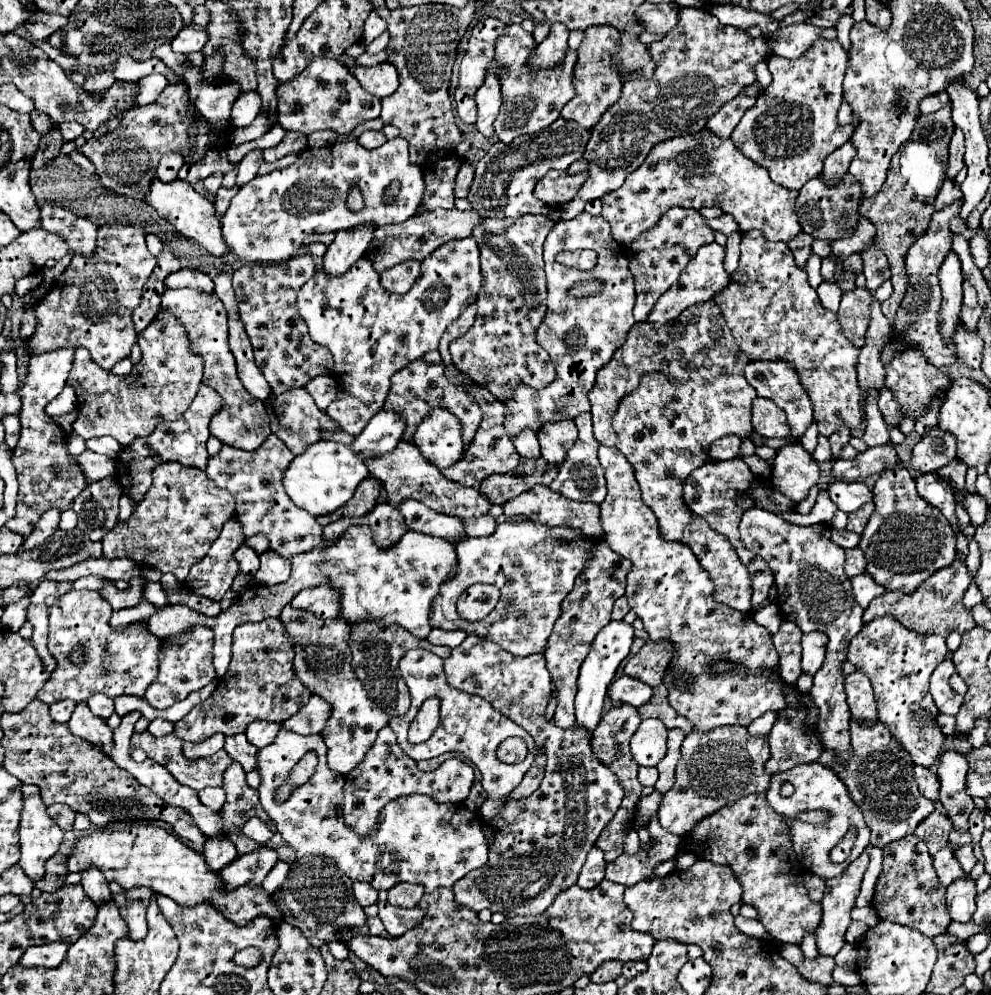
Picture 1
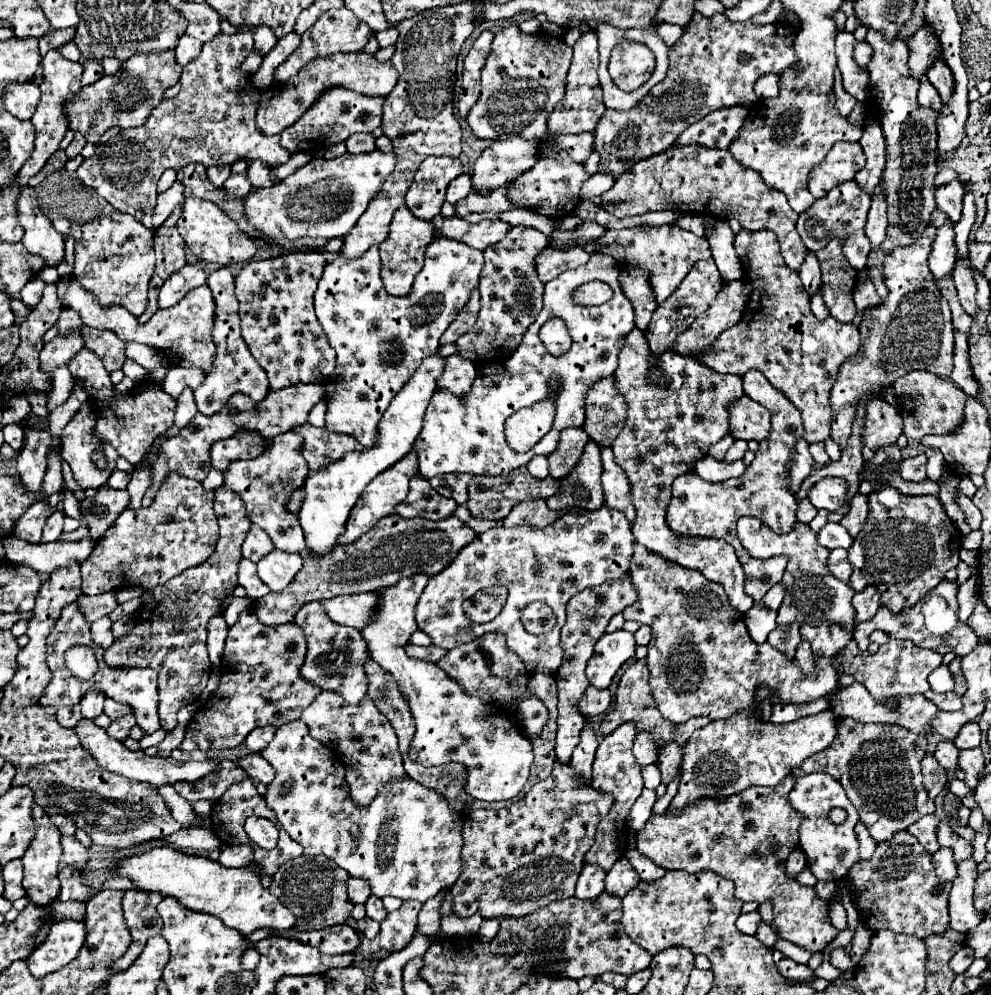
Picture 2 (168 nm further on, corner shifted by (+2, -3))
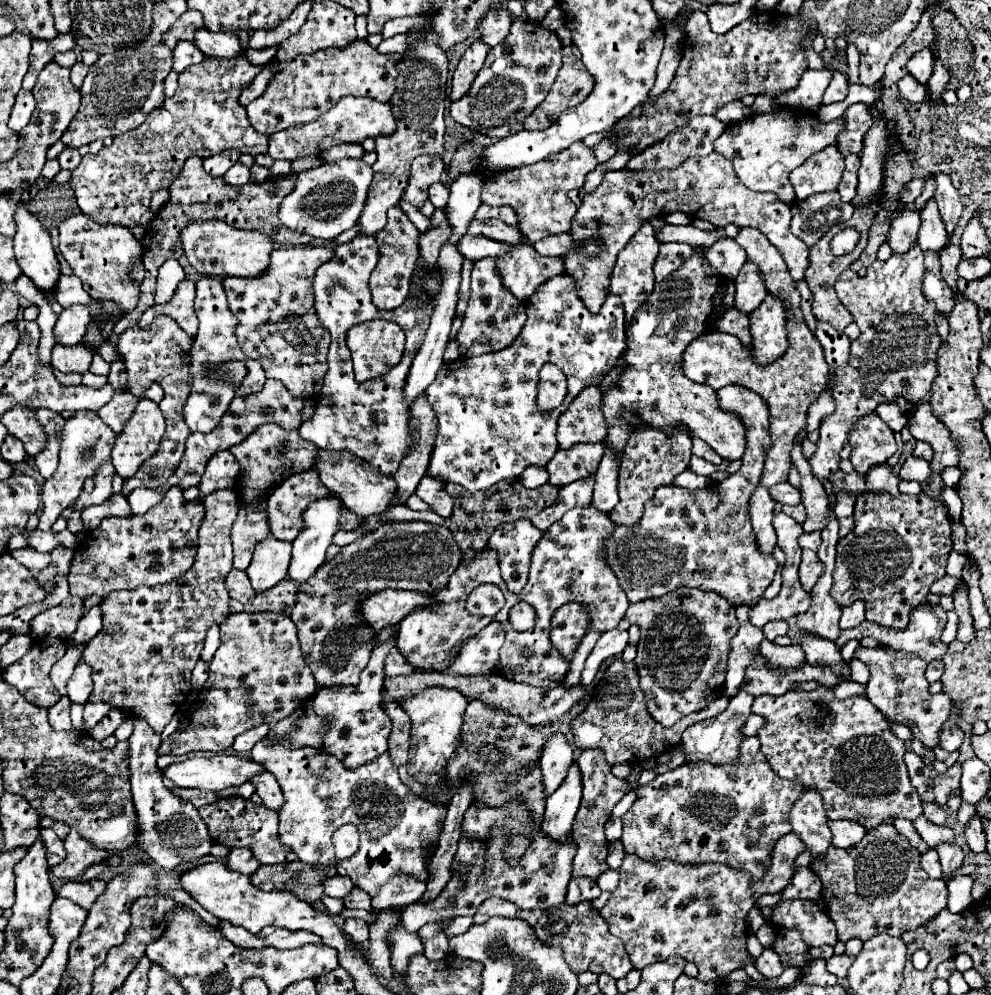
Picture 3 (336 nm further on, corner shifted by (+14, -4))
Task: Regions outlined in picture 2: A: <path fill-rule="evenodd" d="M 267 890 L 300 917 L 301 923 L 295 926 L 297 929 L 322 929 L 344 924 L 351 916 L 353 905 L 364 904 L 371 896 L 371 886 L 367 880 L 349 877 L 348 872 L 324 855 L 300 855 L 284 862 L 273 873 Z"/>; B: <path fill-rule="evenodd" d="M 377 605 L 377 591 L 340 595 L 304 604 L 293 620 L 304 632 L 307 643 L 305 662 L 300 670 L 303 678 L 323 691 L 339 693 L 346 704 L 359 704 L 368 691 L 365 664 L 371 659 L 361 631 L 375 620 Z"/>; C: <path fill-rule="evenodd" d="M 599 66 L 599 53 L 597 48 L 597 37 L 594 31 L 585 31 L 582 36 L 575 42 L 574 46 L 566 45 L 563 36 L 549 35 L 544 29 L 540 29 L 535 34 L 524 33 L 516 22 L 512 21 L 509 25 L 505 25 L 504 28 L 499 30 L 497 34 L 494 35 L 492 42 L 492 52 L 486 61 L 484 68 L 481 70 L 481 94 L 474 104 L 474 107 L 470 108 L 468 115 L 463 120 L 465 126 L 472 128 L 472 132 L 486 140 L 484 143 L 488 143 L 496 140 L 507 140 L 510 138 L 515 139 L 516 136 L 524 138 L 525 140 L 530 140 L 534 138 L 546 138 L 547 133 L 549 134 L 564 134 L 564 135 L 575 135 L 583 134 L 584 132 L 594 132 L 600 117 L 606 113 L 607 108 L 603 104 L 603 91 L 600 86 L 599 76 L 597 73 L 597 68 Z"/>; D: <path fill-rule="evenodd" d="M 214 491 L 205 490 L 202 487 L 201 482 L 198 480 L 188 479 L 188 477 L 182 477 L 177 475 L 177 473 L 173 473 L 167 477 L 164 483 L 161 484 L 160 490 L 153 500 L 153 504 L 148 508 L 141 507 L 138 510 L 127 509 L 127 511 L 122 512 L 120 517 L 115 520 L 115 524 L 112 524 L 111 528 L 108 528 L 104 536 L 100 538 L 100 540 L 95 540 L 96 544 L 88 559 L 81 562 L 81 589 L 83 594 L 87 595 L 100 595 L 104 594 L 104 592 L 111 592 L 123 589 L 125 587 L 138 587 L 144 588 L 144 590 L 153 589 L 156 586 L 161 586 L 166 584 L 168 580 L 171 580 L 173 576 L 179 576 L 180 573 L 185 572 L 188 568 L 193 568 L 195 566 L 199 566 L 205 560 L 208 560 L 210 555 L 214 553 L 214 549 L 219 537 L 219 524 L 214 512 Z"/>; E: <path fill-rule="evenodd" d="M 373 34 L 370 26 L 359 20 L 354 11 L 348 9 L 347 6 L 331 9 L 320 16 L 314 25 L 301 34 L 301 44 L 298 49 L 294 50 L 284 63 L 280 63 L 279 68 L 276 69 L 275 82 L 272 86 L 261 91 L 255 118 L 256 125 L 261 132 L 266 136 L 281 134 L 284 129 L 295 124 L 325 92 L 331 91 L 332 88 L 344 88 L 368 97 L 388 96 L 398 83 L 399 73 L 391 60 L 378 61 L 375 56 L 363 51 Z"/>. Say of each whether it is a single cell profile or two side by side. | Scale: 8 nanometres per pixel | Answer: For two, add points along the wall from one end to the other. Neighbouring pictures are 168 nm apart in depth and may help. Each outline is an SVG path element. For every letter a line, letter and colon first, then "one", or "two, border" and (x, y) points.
A: two, border (349, 877), (345, 884), (346, 895), (352, 905)
B: two, border (321, 601), (326, 614), (333, 621), (354, 627), (360, 631)
C: two, border (573, 47), (565, 78), (563, 95), (546, 118), (547, 132)
D: one
E: two, border (362, 51), (337, 51), (316, 56), (294, 75), (285, 80), (275, 81)

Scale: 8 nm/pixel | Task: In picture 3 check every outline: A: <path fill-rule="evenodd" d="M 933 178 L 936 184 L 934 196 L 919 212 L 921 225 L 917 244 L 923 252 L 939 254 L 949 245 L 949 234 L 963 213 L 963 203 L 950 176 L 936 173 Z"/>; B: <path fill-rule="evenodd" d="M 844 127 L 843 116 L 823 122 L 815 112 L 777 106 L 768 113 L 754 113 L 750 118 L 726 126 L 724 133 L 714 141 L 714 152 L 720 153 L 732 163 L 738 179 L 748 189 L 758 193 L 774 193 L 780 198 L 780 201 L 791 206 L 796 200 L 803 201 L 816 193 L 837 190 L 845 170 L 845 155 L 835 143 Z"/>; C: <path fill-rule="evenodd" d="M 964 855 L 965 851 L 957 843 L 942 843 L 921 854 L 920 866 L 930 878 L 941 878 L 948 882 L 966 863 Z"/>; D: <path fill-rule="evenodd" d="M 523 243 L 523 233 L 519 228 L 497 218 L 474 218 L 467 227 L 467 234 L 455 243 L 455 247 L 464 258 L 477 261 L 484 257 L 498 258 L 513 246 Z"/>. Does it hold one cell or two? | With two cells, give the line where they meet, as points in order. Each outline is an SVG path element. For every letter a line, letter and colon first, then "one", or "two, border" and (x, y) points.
A: two, border (933, 198), (938, 207), (945, 231), (948, 234)
B: two, border (834, 144), (814, 152), (788, 176), (797, 199)
C: two, border (935, 848), (934, 850), (940, 863), (941, 877)
D: two, border (467, 234), (485, 236), (488, 239), (499, 240), (512, 246)

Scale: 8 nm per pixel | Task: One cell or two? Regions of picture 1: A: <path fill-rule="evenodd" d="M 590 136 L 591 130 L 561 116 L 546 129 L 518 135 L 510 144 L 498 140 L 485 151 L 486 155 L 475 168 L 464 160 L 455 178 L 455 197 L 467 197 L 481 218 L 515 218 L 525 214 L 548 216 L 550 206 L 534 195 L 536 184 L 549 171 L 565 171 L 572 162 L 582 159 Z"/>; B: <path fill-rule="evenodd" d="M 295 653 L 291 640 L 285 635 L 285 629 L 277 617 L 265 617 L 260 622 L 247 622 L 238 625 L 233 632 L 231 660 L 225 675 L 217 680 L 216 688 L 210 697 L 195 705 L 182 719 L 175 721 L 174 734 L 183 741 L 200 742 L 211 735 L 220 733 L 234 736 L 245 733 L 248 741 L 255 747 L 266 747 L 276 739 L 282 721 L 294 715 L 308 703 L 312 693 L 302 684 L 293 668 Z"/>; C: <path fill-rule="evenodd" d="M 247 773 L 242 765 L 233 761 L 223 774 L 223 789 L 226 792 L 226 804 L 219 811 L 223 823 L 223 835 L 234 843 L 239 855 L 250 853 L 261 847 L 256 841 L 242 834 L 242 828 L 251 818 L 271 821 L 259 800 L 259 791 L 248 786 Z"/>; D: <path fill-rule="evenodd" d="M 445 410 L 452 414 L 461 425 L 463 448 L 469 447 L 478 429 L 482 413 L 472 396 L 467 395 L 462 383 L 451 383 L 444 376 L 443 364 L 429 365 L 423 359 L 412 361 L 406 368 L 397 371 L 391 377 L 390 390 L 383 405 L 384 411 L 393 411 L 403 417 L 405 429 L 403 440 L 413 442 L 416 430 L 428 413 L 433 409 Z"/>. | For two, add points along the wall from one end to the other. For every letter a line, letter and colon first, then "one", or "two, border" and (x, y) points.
A: two, border (475, 168), (472, 182), (467, 196)
B: two, border (280, 724), (272, 720), (256, 719), (247, 726), (245, 732)
C: one
D: one

